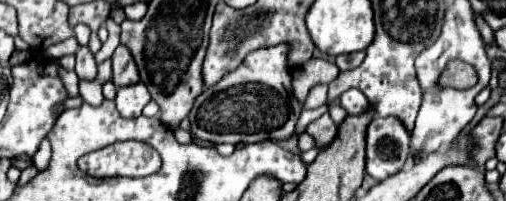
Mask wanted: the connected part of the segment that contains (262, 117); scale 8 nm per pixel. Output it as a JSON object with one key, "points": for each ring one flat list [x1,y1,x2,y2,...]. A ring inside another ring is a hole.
{"points":[[286,44,250,52,246,60,216,86,204,90,188,116,192,134,204,142,248,144,262,140,288,140,296,134,302,108,292,92,292,74,286,60]]}

